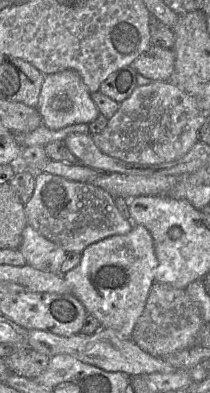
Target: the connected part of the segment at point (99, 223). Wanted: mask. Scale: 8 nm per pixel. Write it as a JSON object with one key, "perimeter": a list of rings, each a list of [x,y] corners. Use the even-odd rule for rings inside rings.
{"perimeter":[[[48,172],[36,173],[35,189],[25,204],[25,213],[28,225],[66,252],[82,253],[87,246],[113,235],[125,235],[137,225],[122,216],[115,198],[104,189]]]}

